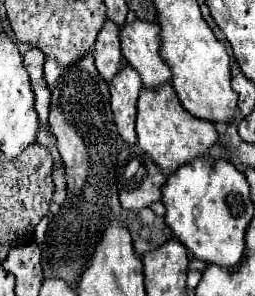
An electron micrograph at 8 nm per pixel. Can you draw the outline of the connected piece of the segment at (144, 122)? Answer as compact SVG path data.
M163 83L157 89L141 89L137 101L137 143L145 153L153 157L165 175L175 171L179 165L207 153L207 149L213 147L217 139L219 135L215 125L211 121L195 119L191 113L187 113L179 103L171 83Z

